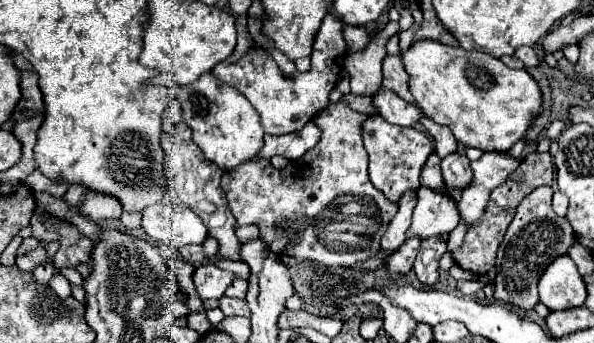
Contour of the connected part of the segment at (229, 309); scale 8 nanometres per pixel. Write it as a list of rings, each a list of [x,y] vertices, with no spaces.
[[[220,297],[220,309],[224,315],[240,315],[240,317],[250,317],[248,303],[244,299],[230,299],[230,297]]]

